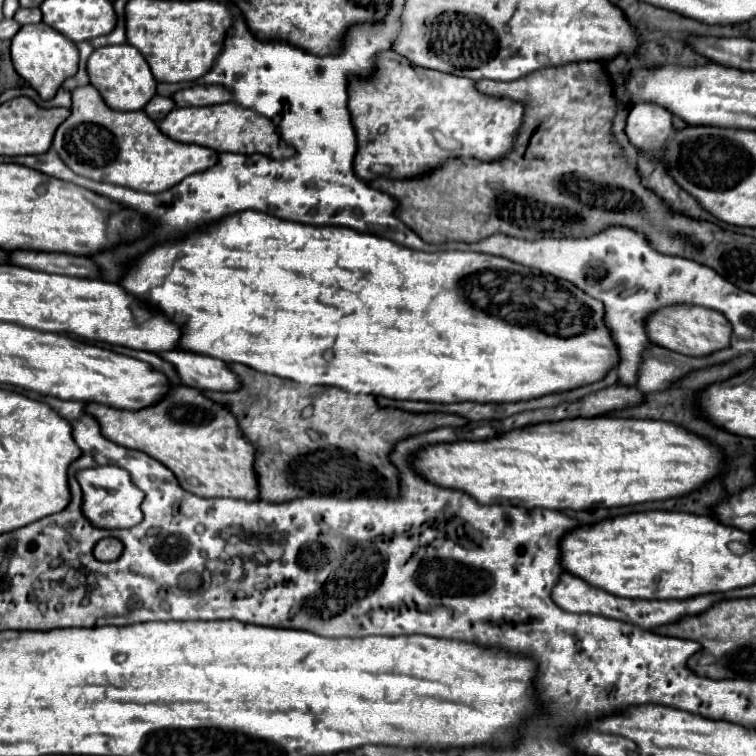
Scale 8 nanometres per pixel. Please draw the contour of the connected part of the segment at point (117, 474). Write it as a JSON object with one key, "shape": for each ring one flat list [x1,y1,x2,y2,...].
{"shape":[[95,466,89,470,81,470,77,480,83,488,83,514,97,528,129,528,143,520,141,502,143,492,131,482,127,470,119,466]]}

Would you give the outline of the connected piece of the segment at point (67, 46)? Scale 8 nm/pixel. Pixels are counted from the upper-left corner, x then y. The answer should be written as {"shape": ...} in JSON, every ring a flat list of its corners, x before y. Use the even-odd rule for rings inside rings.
{"shape":[[45,22,21,26,17,36,13,36,11,40,11,58,13,58,13,66,19,72,19,76,27,80,39,92,43,100,51,100,57,94,59,86,67,78,75,76,77,66,79,66,77,46,69,42,69,38,63,36,61,32,49,28]]}

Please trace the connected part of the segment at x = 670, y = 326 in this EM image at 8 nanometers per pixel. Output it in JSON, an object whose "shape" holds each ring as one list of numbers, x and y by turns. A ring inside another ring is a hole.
{"shape":[[679,304,679,306,671,306,671,308,661,308,659,312,651,314,647,318,647,334,653,340,653,344,659,344,667,350,673,350,673,352,679,352,685,356,703,358,717,350,729,348,733,328,721,312,703,308,703,306]]}

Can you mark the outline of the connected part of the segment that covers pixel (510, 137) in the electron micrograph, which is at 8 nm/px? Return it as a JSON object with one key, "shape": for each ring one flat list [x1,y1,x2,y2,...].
{"shape":[[395,52,377,56,377,70,369,80,353,80,349,84,349,110,359,142,355,174,365,182,375,180,377,176,399,180,423,176,429,168,441,168,447,158,475,158,481,162,499,160,513,150,525,114,525,106,517,100,485,96,475,88,473,80,409,64,409,60]]}

